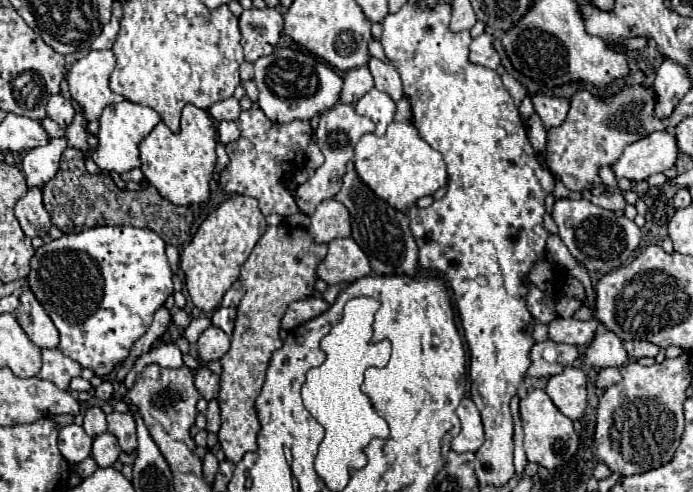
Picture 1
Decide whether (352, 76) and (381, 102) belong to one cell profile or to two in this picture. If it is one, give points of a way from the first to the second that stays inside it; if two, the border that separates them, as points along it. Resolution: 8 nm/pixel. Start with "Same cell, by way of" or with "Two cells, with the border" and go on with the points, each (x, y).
Two cells, with the border (355, 105), (358, 103), (358, 100), (362, 98), (362, 96), (365, 96), (368, 92), (370, 92), (370, 90), (372, 90), (372, 88), (375, 87)

